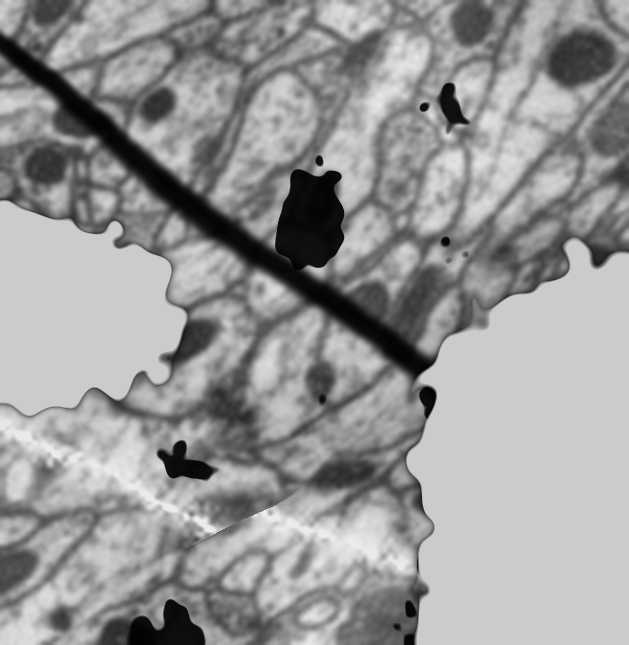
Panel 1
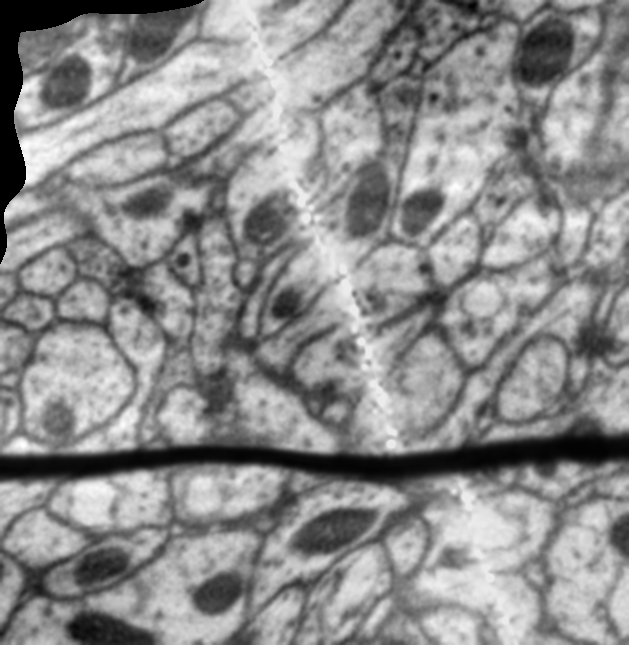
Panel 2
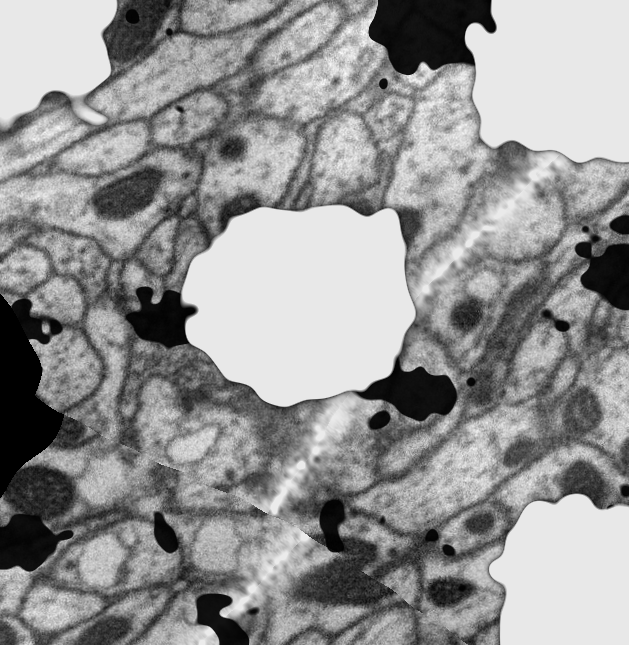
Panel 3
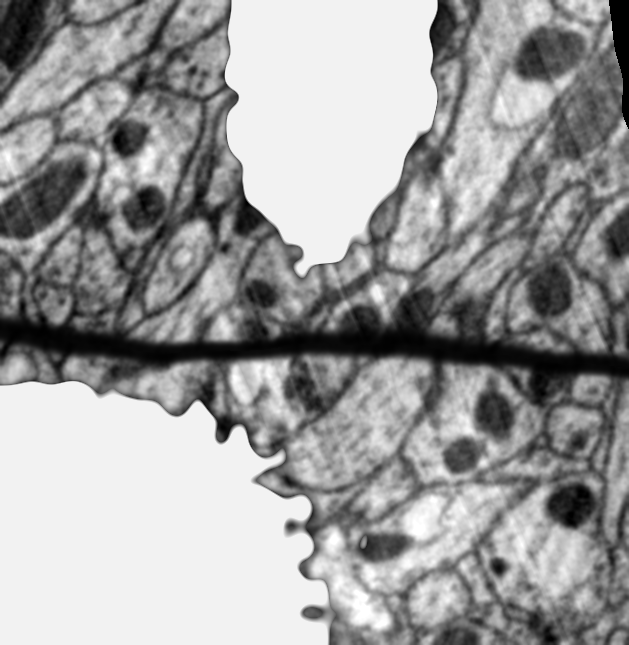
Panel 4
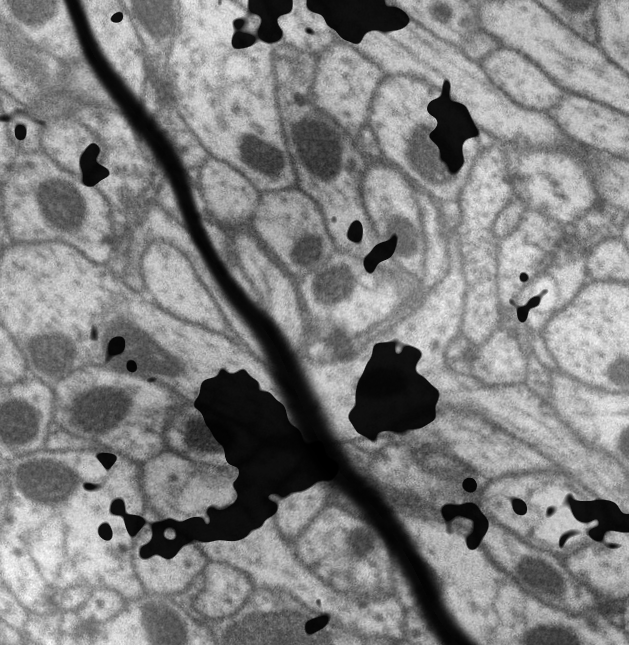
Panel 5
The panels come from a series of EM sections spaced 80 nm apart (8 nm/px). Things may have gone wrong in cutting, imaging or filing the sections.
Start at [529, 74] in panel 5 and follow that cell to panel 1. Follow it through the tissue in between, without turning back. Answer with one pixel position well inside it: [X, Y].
[139, 67]

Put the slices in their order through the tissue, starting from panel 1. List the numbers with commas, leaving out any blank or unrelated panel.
1, 4, 3, 2, 5

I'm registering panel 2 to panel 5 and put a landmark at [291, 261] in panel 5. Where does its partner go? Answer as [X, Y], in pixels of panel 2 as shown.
[385, 310]

